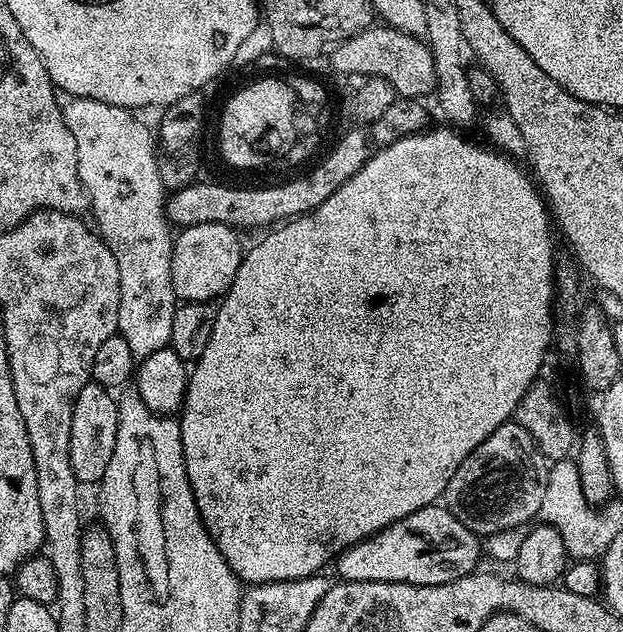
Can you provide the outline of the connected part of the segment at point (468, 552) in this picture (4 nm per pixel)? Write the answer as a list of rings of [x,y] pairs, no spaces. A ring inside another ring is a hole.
[[[434,503],[423,507],[419,511],[415,511],[411,515],[407,515],[403,519],[399,519],[395,523],[391,523],[387,527],[383,527],[378,533],[372,533],[367,539],[363,539],[354,545],[348,547],[335,558],[335,566],[337,565],[337,577],[343,581],[382,581],[383,583],[411,583],[412,585],[442,585],[443,583],[451,583],[460,577],[466,577],[468,573],[474,572],[478,568],[477,560],[483,557],[483,541],[476,533],[472,533],[463,523],[459,523],[459,519],[455,519],[455,515],[451,515],[451,511],[446,509],[444,504]]]

